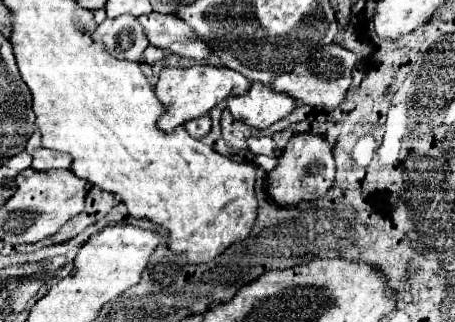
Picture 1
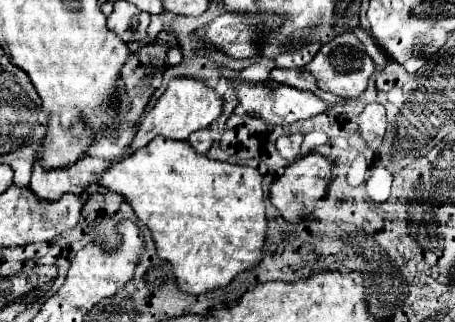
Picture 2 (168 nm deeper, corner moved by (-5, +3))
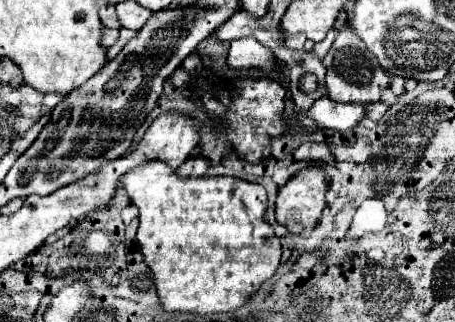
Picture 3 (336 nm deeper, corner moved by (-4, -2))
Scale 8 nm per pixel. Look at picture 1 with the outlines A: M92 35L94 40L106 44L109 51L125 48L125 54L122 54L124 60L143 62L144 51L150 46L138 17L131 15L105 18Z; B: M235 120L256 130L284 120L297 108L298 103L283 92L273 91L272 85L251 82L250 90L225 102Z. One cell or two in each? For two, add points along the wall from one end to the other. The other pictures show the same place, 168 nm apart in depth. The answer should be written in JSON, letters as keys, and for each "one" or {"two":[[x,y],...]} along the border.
{"A":"one","B":"one"}

